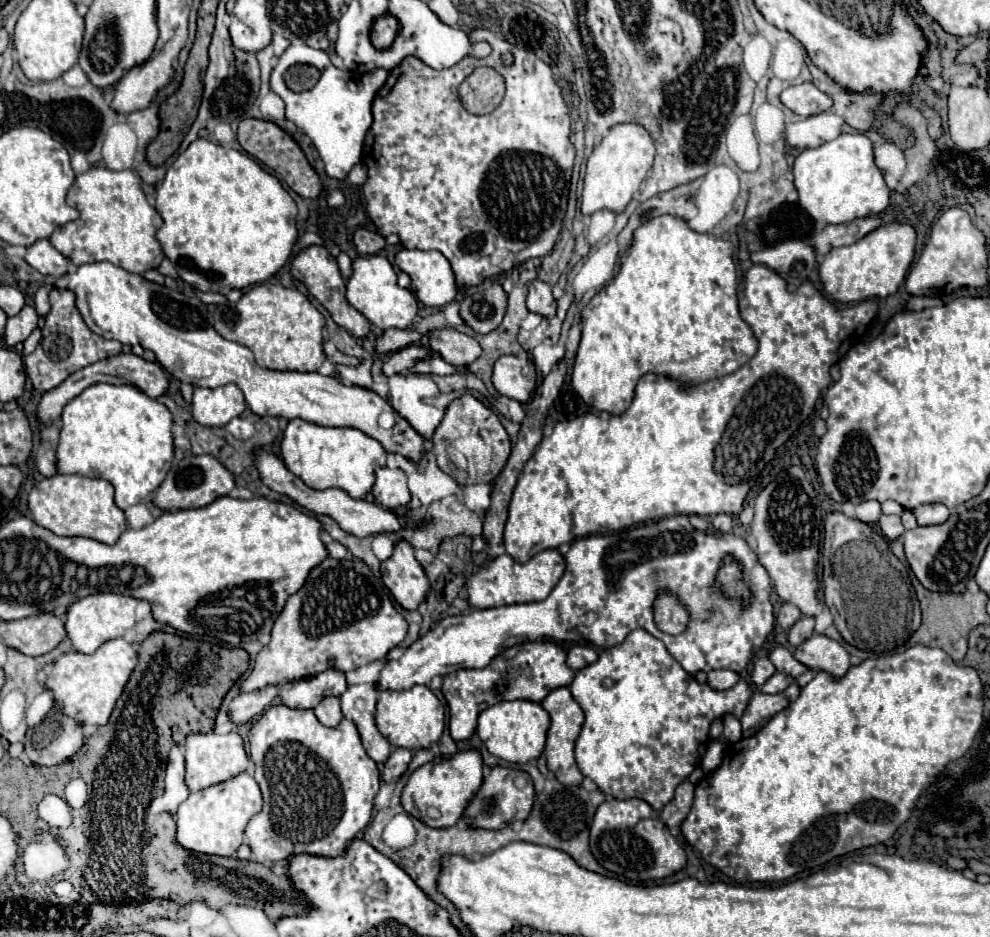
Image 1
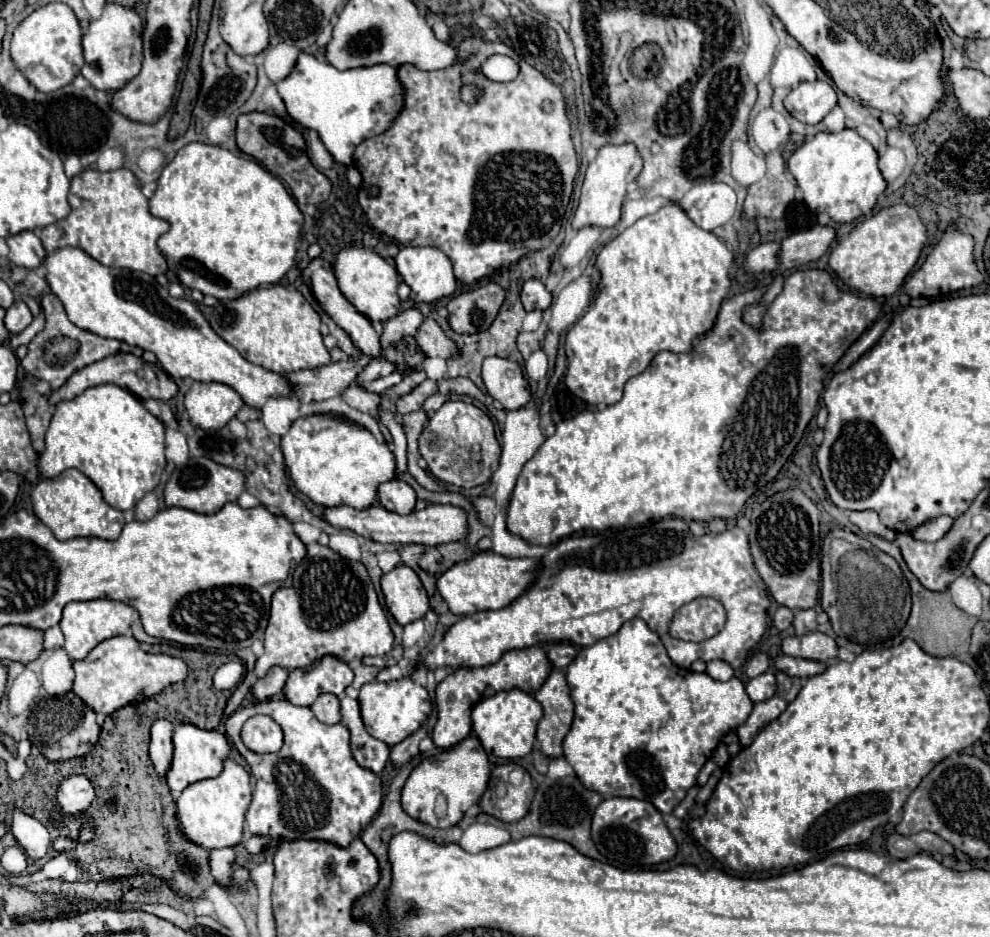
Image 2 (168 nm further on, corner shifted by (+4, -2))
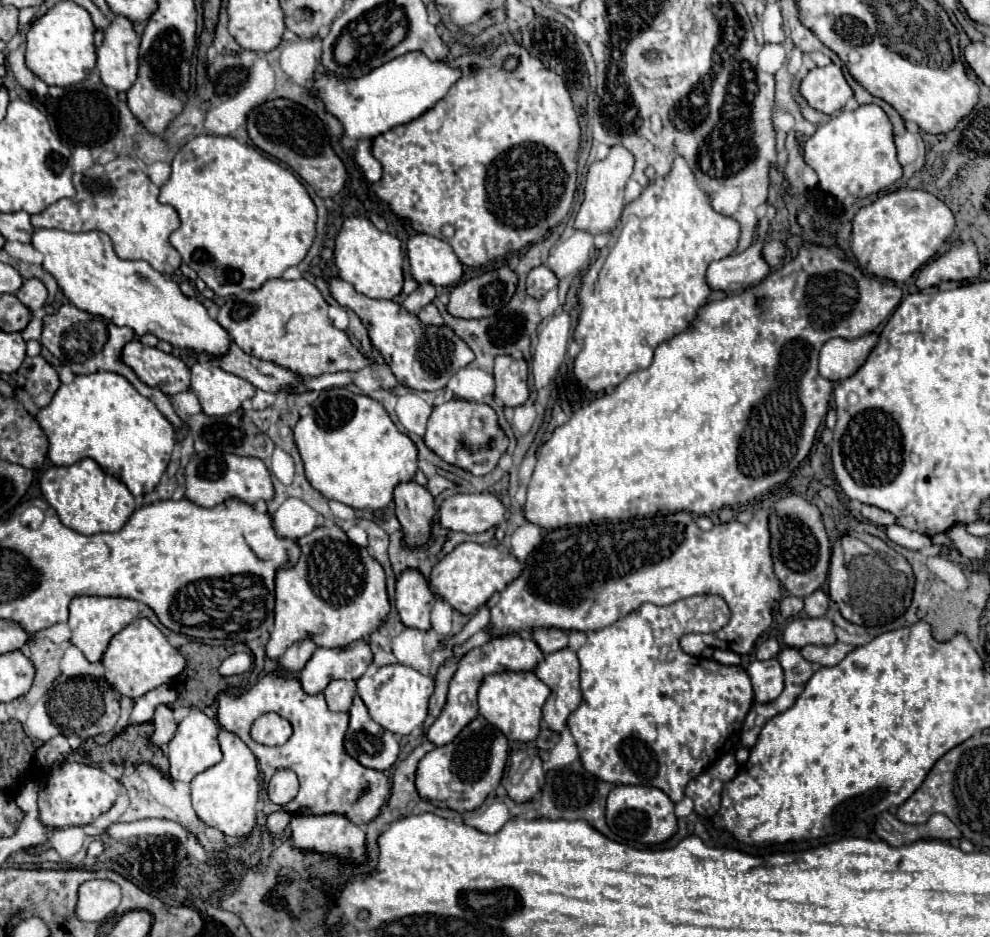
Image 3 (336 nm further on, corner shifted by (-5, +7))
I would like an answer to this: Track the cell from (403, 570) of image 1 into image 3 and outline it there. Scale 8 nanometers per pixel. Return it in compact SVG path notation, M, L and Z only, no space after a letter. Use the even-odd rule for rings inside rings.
M406 569L396 581L396 609L400 621L406 627L420 631L430 629L430 611L434 607L434 595L428 581L418 569Z

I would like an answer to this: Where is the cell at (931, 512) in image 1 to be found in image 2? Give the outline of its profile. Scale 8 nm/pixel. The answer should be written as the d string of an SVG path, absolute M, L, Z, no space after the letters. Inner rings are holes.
M941 516L941 518L933 518L925 524L921 524L915 532L913 532L913 538L915 540L923 540L923 542L935 542L935 540L941 540L949 528L953 526L953 518L949 516Z

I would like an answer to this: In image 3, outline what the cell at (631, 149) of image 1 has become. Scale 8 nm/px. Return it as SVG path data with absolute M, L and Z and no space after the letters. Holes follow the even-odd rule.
M622 145L610 147L610 153L608 153L606 159L594 161L588 169L588 175L586 175L584 201L582 201L582 207L576 215L576 219L574 219L574 227L584 229L592 235L614 229L618 219L622 217L622 209L626 205L624 189L626 189L626 181L630 179L632 171L634 171L634 155Z

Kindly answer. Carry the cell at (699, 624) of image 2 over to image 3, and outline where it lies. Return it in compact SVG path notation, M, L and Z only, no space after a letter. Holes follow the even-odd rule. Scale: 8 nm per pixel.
M696 595L666 607L644 603L610 627L588 633L586 645L578 649L582 703L568 717L568 729L588 773L608 783L658 787L678 803L694 777L738 745L742 721L754 701L748 673L742 667L726 667L714 659L692 657L678 643L686 633L716 633L728 621L730 607L722 597Z

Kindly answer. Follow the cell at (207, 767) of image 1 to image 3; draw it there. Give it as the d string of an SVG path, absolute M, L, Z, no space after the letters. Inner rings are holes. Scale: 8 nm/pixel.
M190 709L188 715L178 723L174 739L168 743L168 761L170 761L172 779L184 783L190 783L198 773L222 761L222 751L218 745L218 723L200 709Z

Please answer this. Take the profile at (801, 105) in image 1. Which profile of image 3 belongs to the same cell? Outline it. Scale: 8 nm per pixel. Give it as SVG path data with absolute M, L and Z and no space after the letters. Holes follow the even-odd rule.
M830 63L828 67L814 67L800 83L800 95L808 105L820 113L834 115L842 111L852 97L852 89L846 83L842 69Z

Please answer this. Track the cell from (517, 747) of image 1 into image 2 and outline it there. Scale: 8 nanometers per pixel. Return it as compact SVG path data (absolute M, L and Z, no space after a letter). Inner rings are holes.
M513 688L507 692L497 692L489 698L483 698L473 708L473 732L479 736L487 754L495 754L499 758L523 758L531 752L535 742L537 722L543 716L541 704L527 692Z

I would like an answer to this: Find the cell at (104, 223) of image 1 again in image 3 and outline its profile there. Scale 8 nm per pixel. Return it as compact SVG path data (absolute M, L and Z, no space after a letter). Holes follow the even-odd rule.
M116 159L108 165L96 163L88 173L74 175L74 187L74 199L60 199L46 211L32 215L32 225L38 229L62 229L70 233L102 231L112 239L114 251L120 259L148 261L164 275L170 275L180 267L182 259L168 241L170 233L178 229L180 217L174 207L158 201L158 187L142 173L136 161ZM104 183L110 187L102 187Z

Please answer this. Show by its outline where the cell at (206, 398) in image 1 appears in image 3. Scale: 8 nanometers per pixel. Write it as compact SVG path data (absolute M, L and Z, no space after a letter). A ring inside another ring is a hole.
M194 363L192 367L192 387L190 391L198 397L202 411L206 415L230 415L236 409L242 407L242 403L246 399L252 399L256 393L256 387L250 385L246 379L226 373L222 369L218 369L218 365L206 365L206 363Z

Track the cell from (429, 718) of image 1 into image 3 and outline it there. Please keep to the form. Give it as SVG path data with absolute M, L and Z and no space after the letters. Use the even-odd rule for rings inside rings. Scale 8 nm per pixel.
M384 665L374 675L362 675L358 679L360 699L370 711L370 717L384 729L410 735L412 729L420 727L428 715L428 699L434 693L434 679L430 675L422 675L408 665Z

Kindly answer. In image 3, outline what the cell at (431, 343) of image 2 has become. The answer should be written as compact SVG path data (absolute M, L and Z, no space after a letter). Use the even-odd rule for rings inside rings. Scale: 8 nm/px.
M434 303L426 305L424 309L420 309L418 319L420 319L422 323L426 323L426 325L444 325L442 315L440 315L440 311L436 309L436 305L434 305Z

